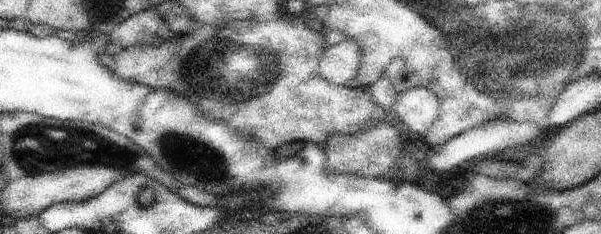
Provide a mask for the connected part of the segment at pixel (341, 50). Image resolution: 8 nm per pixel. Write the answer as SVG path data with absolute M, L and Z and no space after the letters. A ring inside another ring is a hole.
M353 38L329 45L320 61L320 76L337 85L347 85L357 77L361 67L361 48Z

